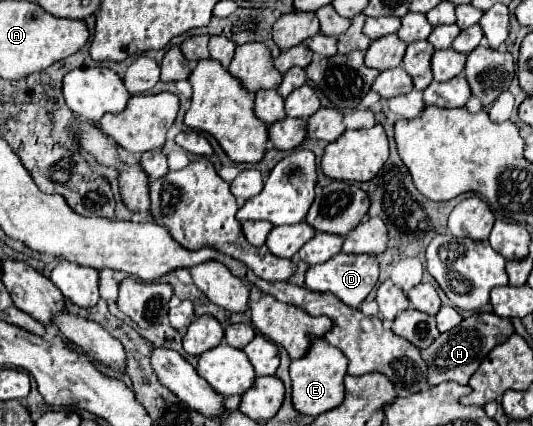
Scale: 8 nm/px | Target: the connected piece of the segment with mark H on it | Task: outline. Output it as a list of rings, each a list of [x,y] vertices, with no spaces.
[[[476,313],[464,319],[460,325],[434,339],[428,349],[420,351],[422,359],[428,365],[428,385],[438,385],[442,381],[456,381],[460,385],[468,385],[468,379],[486,359],[490,349],[504,343],[512,333],[514,327],[510,319],[502,319],[496,313]]]

